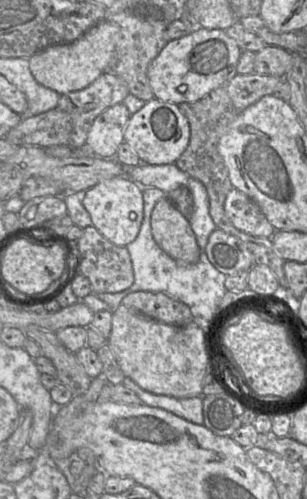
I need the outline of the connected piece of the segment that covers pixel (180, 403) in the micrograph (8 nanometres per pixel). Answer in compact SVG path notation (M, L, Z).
M125 377L122 384L134 391L145 405L164 409L197 425L204 424L202 396L178 398L153 394L129 377Z

